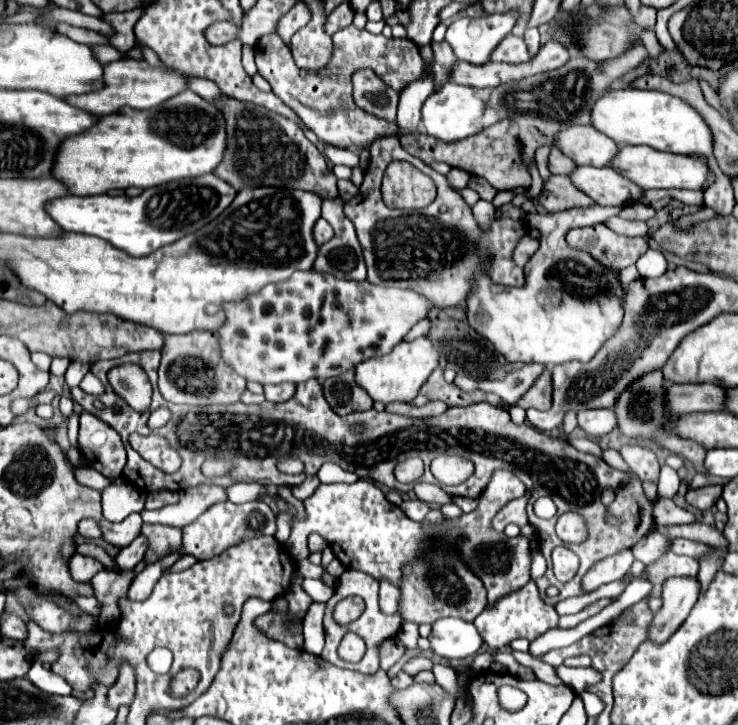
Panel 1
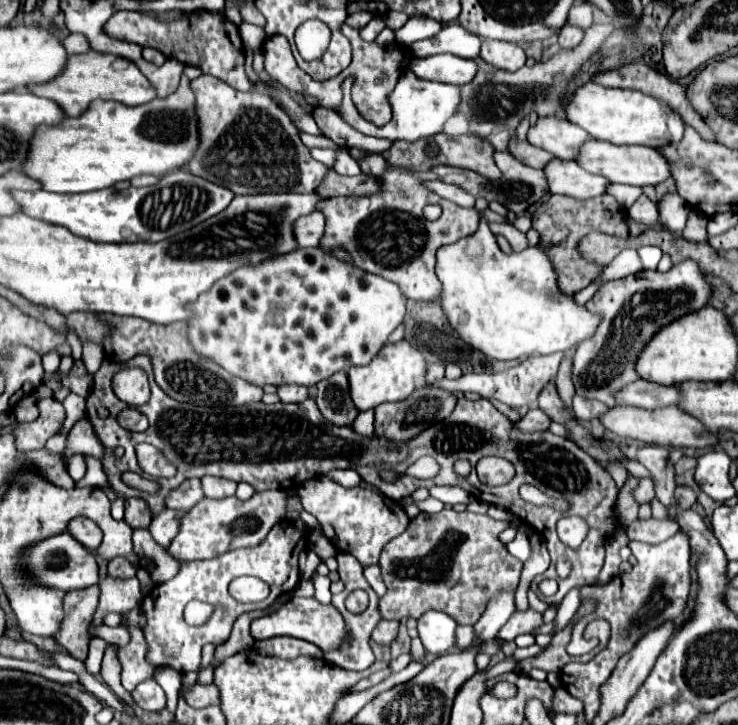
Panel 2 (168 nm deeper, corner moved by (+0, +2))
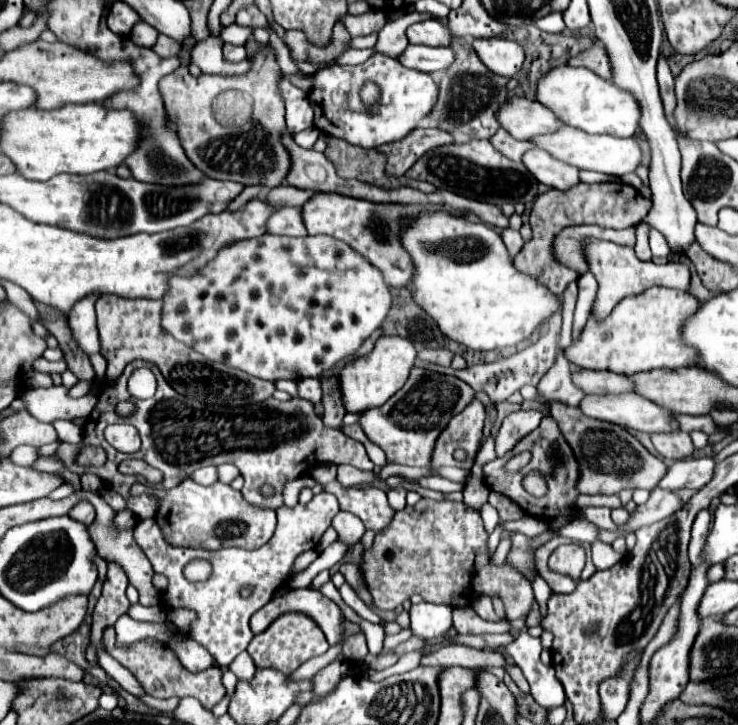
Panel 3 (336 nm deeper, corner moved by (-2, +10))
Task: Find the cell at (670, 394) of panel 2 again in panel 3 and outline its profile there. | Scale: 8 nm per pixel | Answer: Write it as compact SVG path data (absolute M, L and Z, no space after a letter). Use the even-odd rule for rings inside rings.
M580 370L572 374L574 384L586 394L626 394L634 392L634 382L608 370Z

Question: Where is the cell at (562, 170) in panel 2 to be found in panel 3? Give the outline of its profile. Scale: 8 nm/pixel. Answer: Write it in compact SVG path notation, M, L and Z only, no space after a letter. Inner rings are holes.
M532 148L524 154L522 162L544 186L550 186L556 190L570 190L572 186L580 184L580 168L570 166L568 162L562 162L552 154L546 154L546 150Z

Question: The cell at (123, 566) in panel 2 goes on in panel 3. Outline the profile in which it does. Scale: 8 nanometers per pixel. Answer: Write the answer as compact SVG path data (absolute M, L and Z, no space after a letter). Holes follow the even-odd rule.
M108 562L108 574L102 586L102 596L98 598L92 614L92 640L86 652L86 658L90 662L96 662L96 645L102 639L104 629L112 624L110 620L118 620L130 606L126 598L126 586L128 578L122 566L116 562Z

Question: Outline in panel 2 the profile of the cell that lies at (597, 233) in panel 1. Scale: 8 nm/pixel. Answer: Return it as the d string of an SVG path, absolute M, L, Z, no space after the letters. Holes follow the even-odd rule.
M552 194L540 204L540 208L532 216L532 228L540 236L538 246L552 260L552 266L558 274L558 288L562 294L566 294L566 296L576 294L578 290L586 288L590 284L590 280L602 272L602 266L584 264L584 258L580 258L580 254L576 254L576 242L590 230L600 230L606 234L620 234L626 238L628 236L626 218L628 218L626 212L610 194L602 194L602 196L590 198L590 200L576 200L576 198L564 198L564 196Z

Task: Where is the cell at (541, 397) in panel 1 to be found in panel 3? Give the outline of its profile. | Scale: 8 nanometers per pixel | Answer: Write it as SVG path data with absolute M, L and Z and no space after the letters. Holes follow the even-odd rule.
M550 402L550 414L556 418L562 434L572 446L580 462L578 490L582 494L618 494L624 488L654 490L666 476L666 464L652 456L632 434L622 426L586 418L578 408L562 406L562 402Z

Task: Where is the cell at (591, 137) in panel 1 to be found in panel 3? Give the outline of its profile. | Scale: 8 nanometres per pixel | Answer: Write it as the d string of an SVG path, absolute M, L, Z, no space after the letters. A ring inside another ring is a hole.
M518 96L502 106L498 120L500 126L506 128L516 140L530 140L540 134L552 134L554 130L566 126L564 122L558 122L558 118L554 118L554 112L546 110L546 106L542 106L538 100Z

